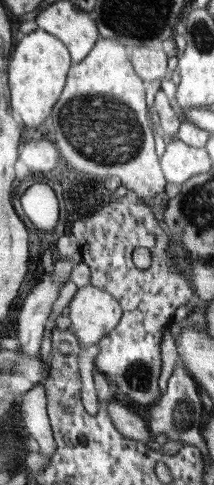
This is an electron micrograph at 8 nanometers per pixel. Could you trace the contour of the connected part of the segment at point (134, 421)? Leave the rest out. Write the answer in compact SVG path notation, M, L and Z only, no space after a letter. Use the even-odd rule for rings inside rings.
M120 402L108 404L106 409L108 410L107 416L111 416L112 421L115 422L115 426L123 436L149 445L152 434L147 423L140 415L130 412L129 408L123 406Z

